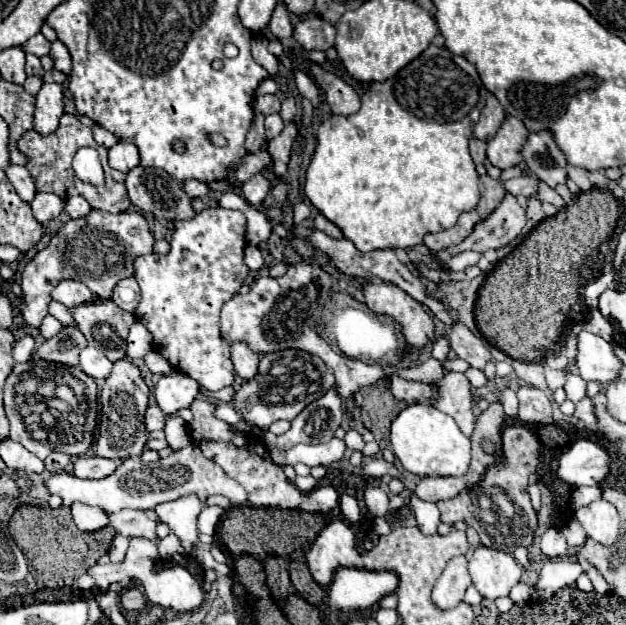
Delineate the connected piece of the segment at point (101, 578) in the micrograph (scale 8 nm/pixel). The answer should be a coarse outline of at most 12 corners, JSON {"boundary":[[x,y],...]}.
{"boundary":[[128,538],[120,564],[94,564],[88,574],[106,590],[128,586],[152,572],[158,548],[148,538]]}

